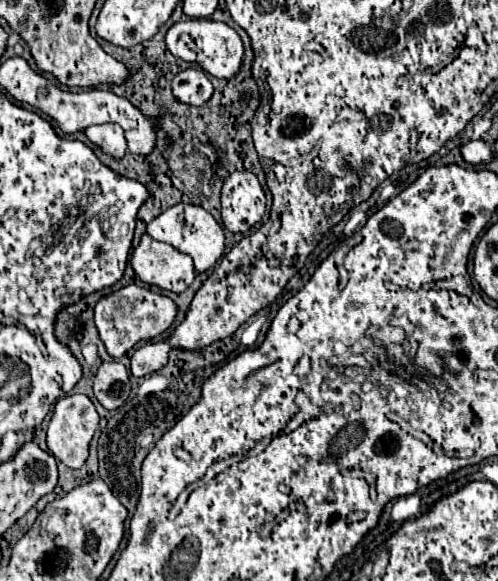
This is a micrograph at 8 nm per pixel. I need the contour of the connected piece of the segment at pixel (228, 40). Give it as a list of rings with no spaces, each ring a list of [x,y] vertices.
[[[209,18],[175,22],[167,30],[165,42],[167,42],[167,48],[171,50],[173,56],[177,56],[185,62],[199,64],[205,72],[209,72],[215,78],[233,78],[233,76],[239,74],[241,64],[243,64],[243,52],[245,52],[243,40],[225,22],[215,22],[215,20],[209,20]]]

